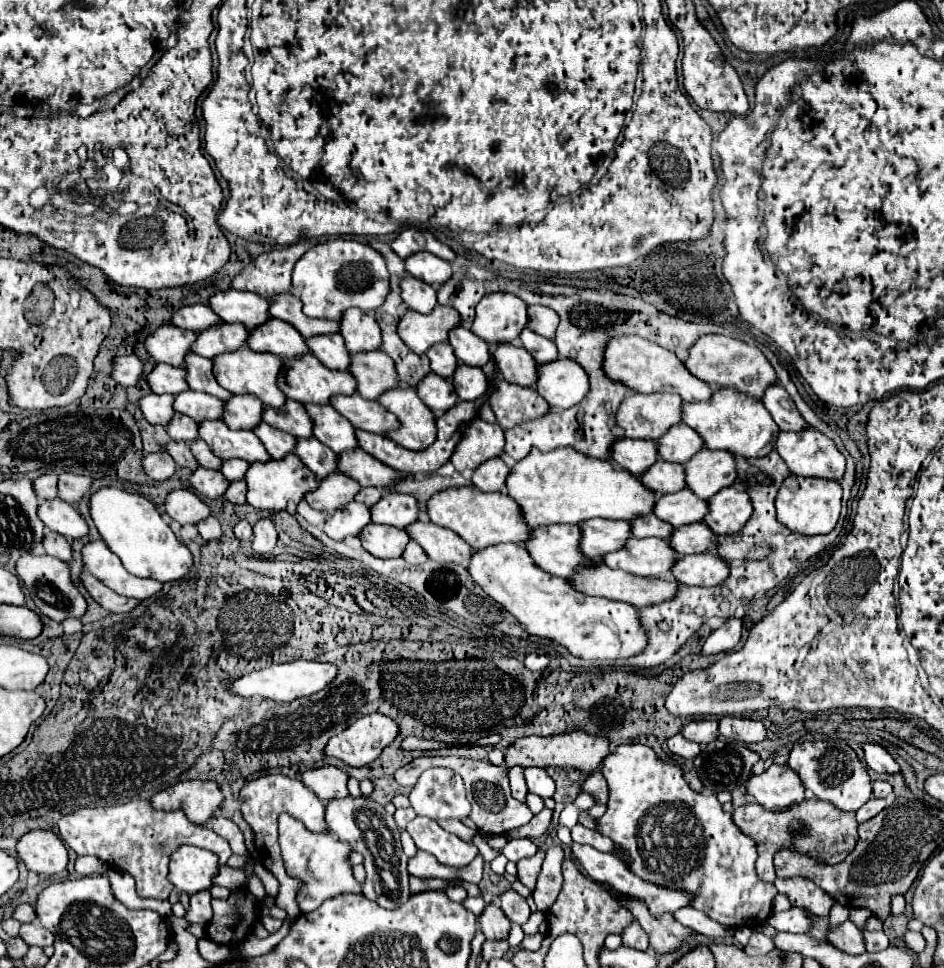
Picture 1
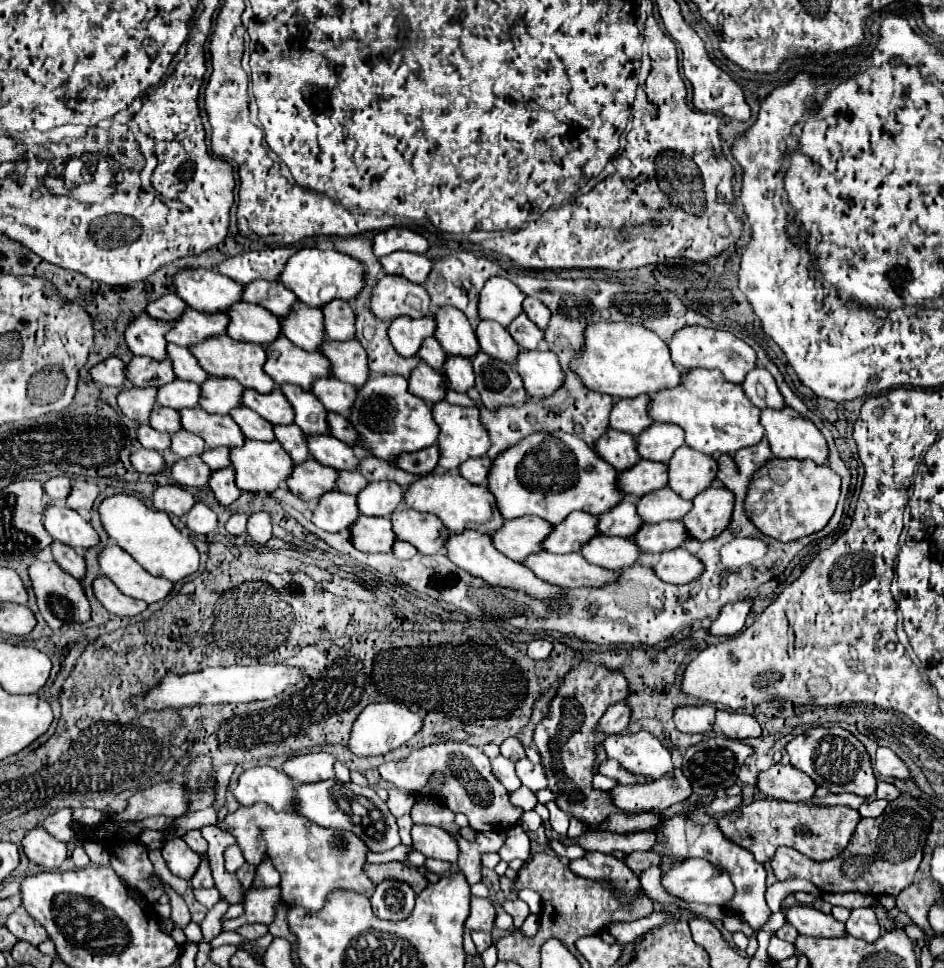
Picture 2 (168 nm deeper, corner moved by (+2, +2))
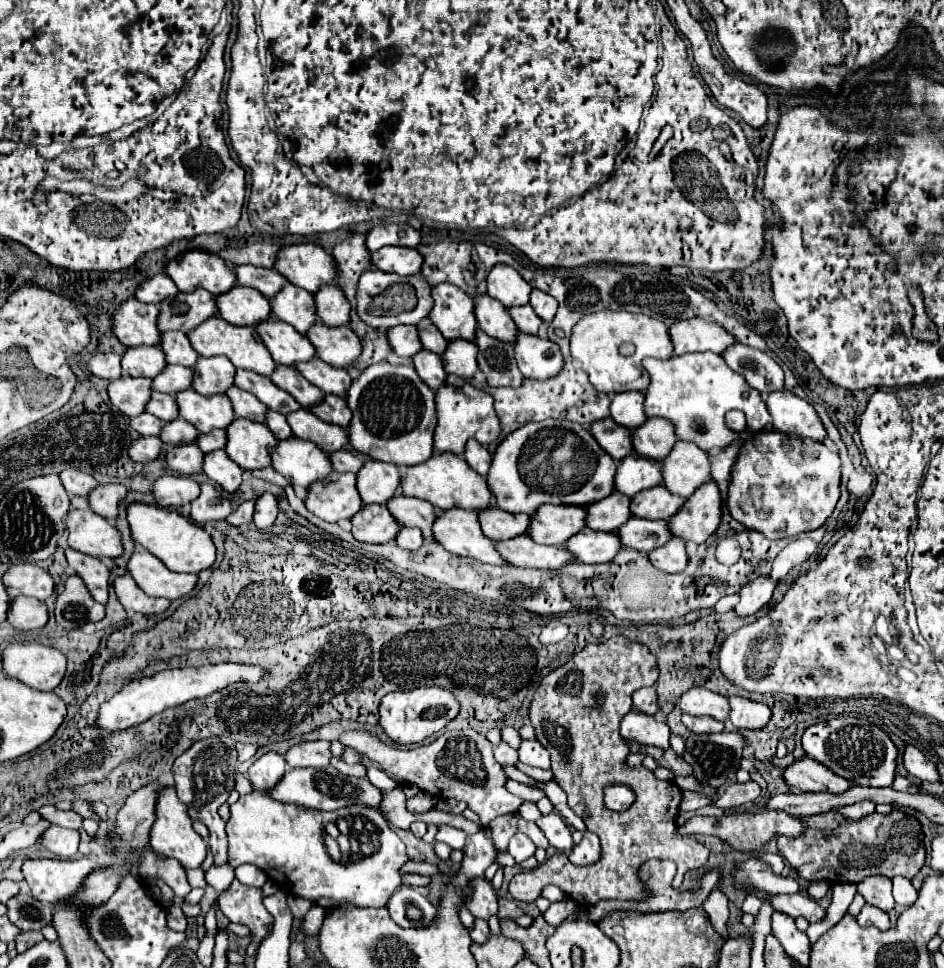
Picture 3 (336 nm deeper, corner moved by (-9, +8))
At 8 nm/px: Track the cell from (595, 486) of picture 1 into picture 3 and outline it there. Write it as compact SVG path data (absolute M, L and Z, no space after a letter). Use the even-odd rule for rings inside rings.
M569 420L531 422L511 432L493 454L487 484L495 506L505 512L535 512L543 502L587 506L609 496L615 476L615 460L597 444L583 426Z

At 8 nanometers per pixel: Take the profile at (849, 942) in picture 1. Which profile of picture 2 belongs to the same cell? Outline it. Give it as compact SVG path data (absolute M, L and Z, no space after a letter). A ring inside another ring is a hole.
M792 906L784 910L786 920L806 936L824 936L824 938L842 938L846 936L844 922L838 922L834 916L822 914L812 906Z

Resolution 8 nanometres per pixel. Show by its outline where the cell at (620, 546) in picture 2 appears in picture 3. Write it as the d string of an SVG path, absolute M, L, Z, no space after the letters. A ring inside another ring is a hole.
M583 528L575 536L571 536L571 540L567 540L565 548L579 562L601 564L601 562L613 560L613 556L621 548L621 542L615 532L595 532L595 530Z

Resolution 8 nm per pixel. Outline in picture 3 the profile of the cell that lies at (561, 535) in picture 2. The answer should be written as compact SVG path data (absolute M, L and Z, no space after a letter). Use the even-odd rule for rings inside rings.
M541 504L531 514L531 526L527 526L527 534L537 544L561 546L583 526L585 526L585 510L581 506Z

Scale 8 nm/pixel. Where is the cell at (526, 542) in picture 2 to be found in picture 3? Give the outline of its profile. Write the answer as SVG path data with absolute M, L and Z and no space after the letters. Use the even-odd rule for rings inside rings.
M487 506L477 510L481 530L491 540L509 540L513 536L525 534L529 524L529 514L511 514L503 512L497 506Z

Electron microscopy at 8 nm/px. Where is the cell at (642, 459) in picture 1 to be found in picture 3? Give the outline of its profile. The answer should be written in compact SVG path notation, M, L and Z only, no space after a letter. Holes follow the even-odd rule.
M611 418L595 420L591 424L591 436L603 446L603 450L613 456L615 460L621 460L629 454L633 454L633 444L631 444L631 432L619 424L615 424Z

